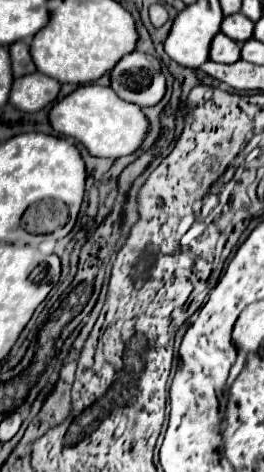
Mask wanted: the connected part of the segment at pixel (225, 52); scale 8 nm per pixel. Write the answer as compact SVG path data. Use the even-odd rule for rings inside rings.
M217 34L211 42L211 48L209 48L209 60L213 62L223 62L223 64L231 64L231 62L237 62L239 60L239 44L231 38L227 38L225 34Z

